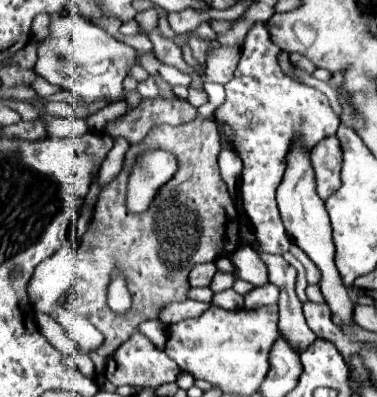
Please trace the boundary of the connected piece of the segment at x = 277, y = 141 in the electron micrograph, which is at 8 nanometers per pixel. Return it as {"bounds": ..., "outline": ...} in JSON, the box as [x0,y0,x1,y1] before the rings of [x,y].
{"bounds":[216,22,340,254],"outline":[[[256,22],[244,40],[242,56],[234,78],[224,85],[224,104],[216,110],[216,122],[224,138],[232,140],[232,148],[240,156],[242,168],[242,204],[254,224],[260,252],[284,254],[290,248],[290,238],[276,206],[276,188],[282,182],[286,168],[286,154],[292,138],[304,136],[308,146],[314,146],[324,136],[336,134],[340,118],[328,104],[328,98],[296,80],[288,78],[278,64],[280,48],[270,40],[266,22]]]}

